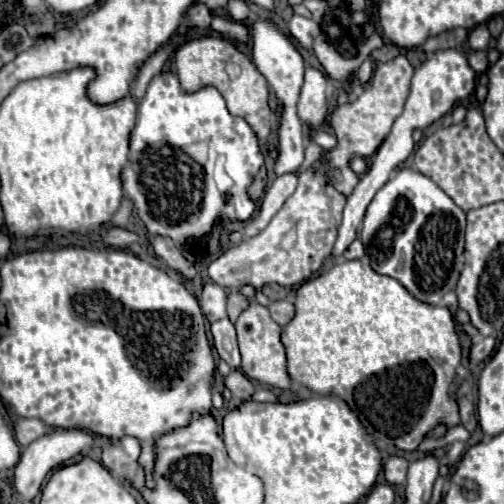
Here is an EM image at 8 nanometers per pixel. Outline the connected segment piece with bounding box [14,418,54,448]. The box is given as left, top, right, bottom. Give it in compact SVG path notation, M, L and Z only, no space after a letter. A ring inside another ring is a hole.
M22 418L22 420L18 420L18 424L14 426L16 440L18 440L18 444L20 444L22 448L26 448L32 440L36 440L36 438L40 438L40 436L52 432L52 430L54 430L52 426L44 424L44 422L38 420L38 418Z

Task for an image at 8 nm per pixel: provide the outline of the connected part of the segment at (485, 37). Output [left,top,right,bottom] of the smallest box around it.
[468,24,490,50]

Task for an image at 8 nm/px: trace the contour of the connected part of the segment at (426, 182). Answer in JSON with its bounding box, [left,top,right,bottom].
[360,168,466,304]

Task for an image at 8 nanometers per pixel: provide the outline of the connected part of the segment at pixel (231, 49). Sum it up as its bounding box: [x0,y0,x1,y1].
[174,36,270,148]

